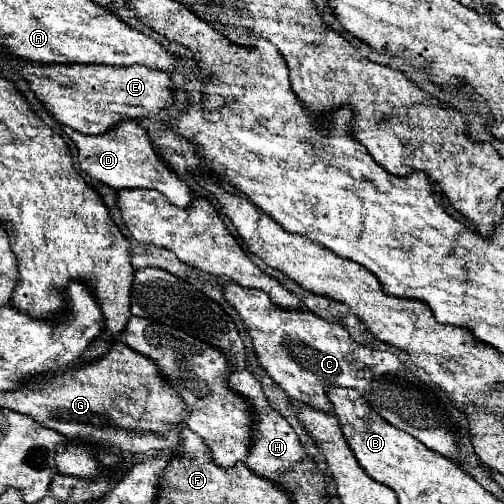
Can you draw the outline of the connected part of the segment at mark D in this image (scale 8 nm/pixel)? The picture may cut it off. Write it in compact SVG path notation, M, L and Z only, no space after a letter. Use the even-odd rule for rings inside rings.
M118 122L112 130L104 134L86 136L80 134L68 126L64 126L64 132L70 136L70 140L78 148L78 162L80 168L94 180L120 190L120 188L152 188L162 192L174 206L190 206L190 200L194 200L192 190L186 182L182 182L156 154L156 150L150 144L150 138L146 136L146 130L142 130L136 122Z

